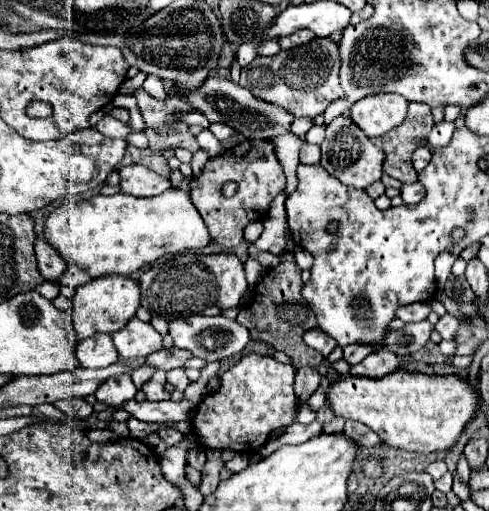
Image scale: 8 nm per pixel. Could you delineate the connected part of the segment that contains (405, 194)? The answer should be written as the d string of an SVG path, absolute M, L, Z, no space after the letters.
M419 181L413 183L413 185L403 185L403 187L401 187L401 199L403 199L407 205L419 203L423 197L425 197L425 189L423 189L423 185L421 185Z

